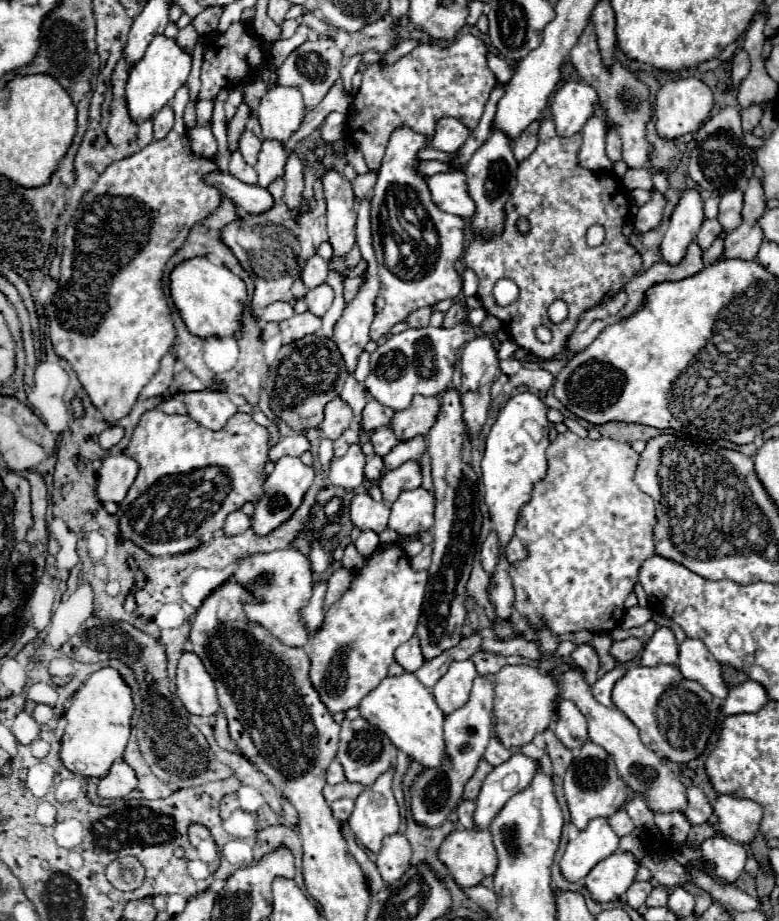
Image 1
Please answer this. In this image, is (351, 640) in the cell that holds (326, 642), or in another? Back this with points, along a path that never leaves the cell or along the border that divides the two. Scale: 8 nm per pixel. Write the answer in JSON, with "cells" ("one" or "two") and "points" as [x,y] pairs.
{"cells":"one","points":[[337,636]]}

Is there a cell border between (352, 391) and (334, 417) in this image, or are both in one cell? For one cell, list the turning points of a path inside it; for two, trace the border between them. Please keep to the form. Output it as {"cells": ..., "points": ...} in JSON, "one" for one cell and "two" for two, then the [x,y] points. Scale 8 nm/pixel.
{"cells":"two","points":[[339,398],[344,399],[345,403],[348,403],[349,407],[351,407],[352,409],[354,415],[354,419],[352,422],[353,427]]}

